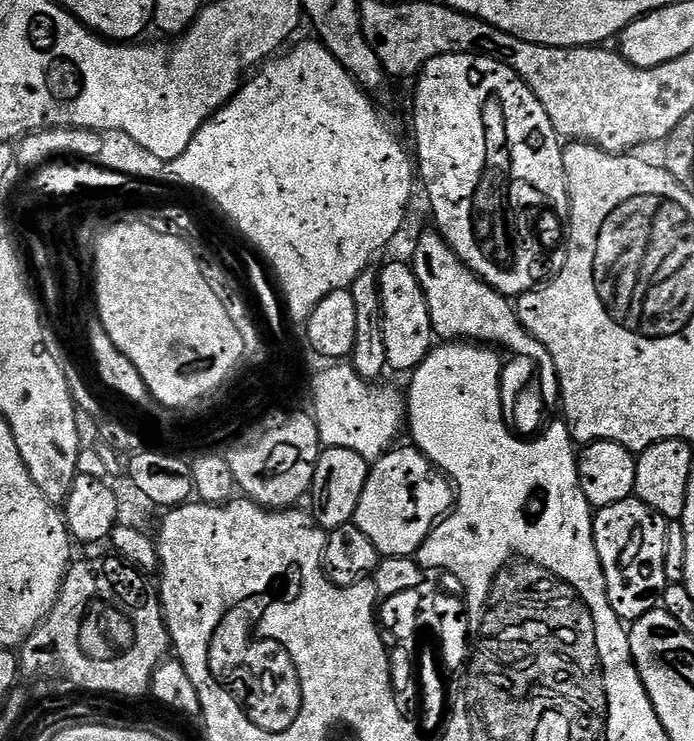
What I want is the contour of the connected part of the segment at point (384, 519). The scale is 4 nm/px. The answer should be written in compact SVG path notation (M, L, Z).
M414 446L393 447L368 469L362 498L358 498L355 526L374 542L381 557L415 557L432 529L448 515L454 504L449 477L431 464Z

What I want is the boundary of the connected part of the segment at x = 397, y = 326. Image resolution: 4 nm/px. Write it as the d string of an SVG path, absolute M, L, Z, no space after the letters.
M396 260L393 264L386 265L384 269L379 269L378 279L384 315L388 368L391 371L411 374L434 347L434 333L426 294L422 294L422 286L414 274L411 263L405 261L403 264L402 261Z

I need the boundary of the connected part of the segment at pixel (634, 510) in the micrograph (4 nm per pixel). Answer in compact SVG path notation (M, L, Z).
M629 498L595 513L592 533L606 578L608 601L619 620L635 622L661 603L669 583L664 565L664 547L669 521L642 501Z

